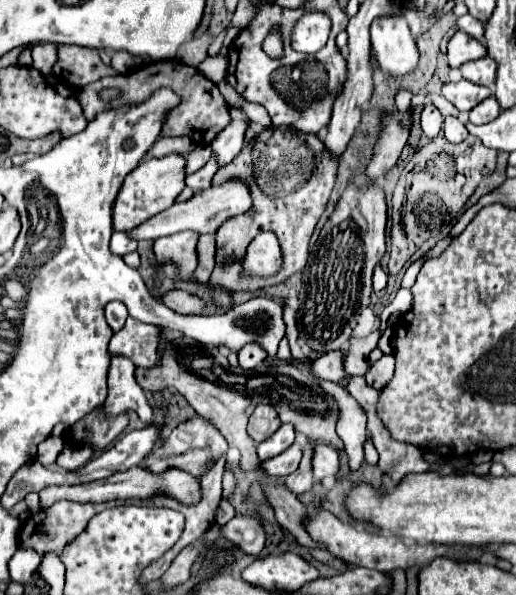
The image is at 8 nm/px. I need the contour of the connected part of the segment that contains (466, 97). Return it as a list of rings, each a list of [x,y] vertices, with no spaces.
[[[459,81],[459,83],[445,83],[443,95],[449,103],[453,103],[459,111],[471,111],[475,105],[479,105],[483,99],[491,97],[489,87],[471,85],[471,81]]]

